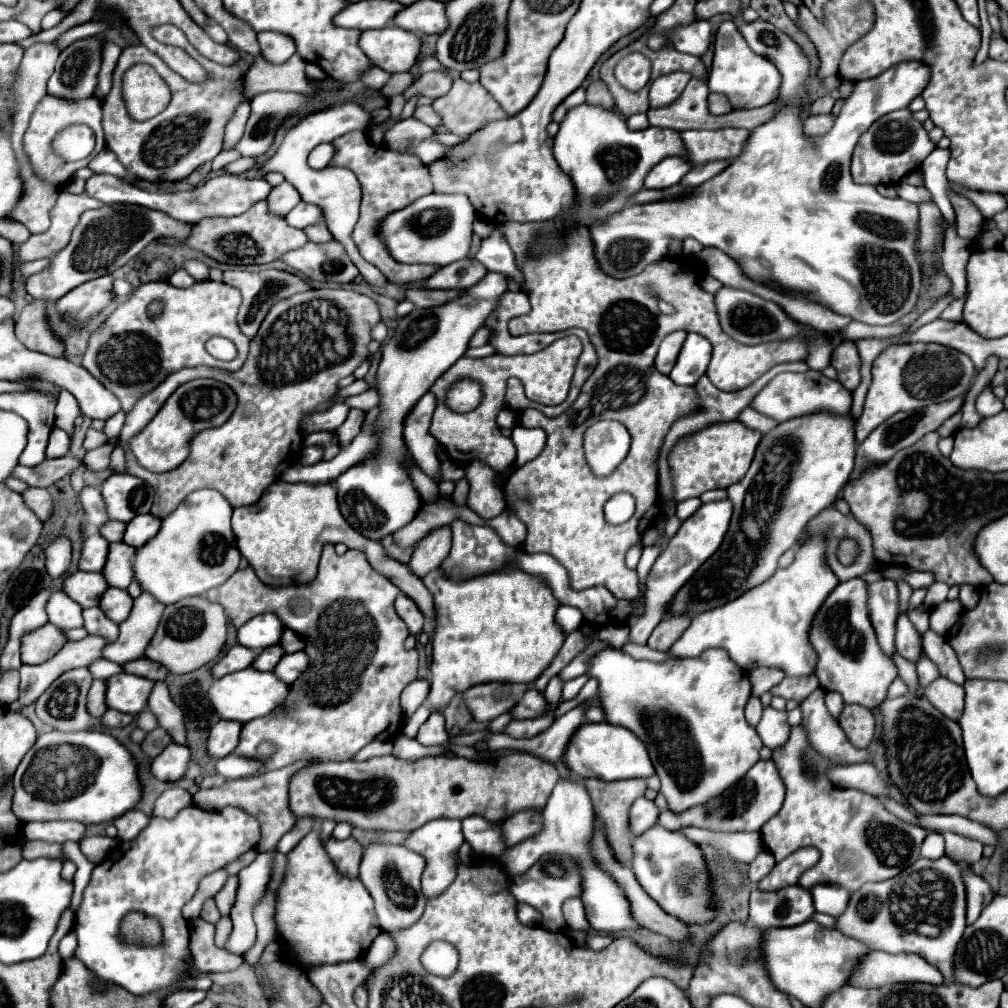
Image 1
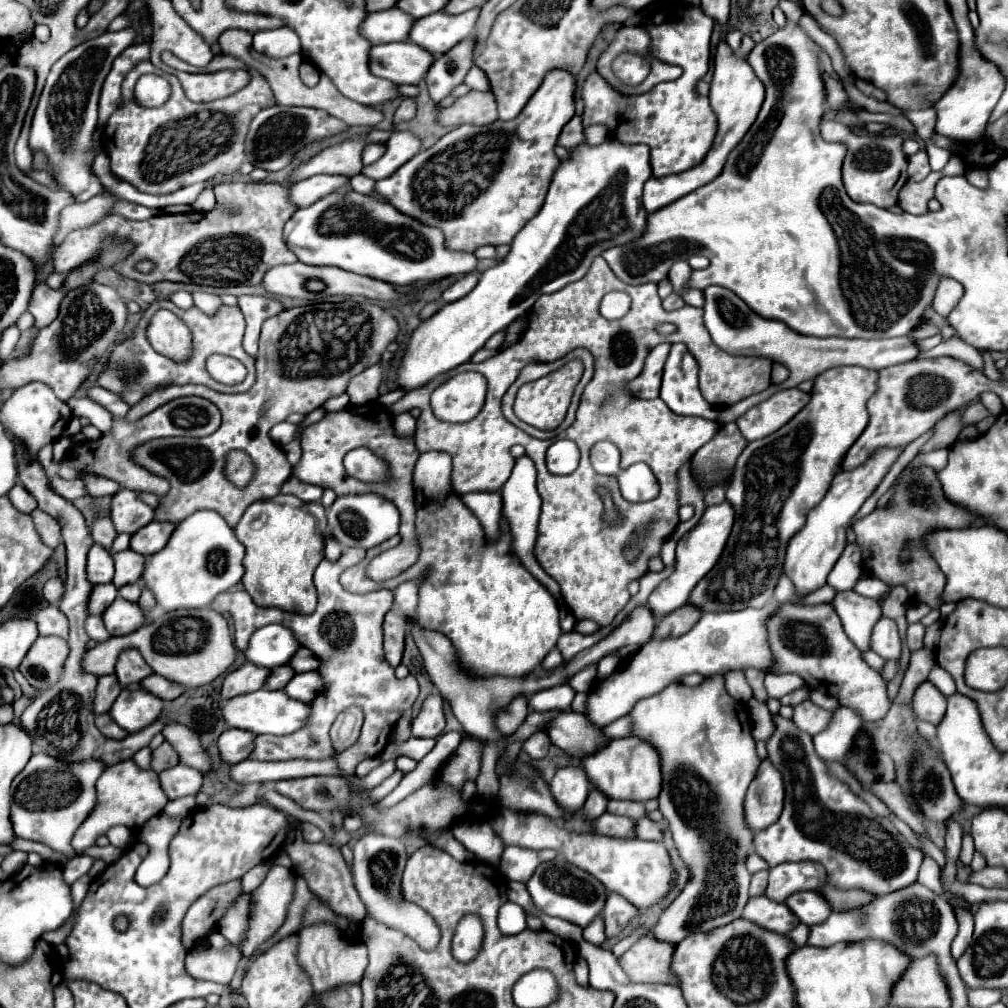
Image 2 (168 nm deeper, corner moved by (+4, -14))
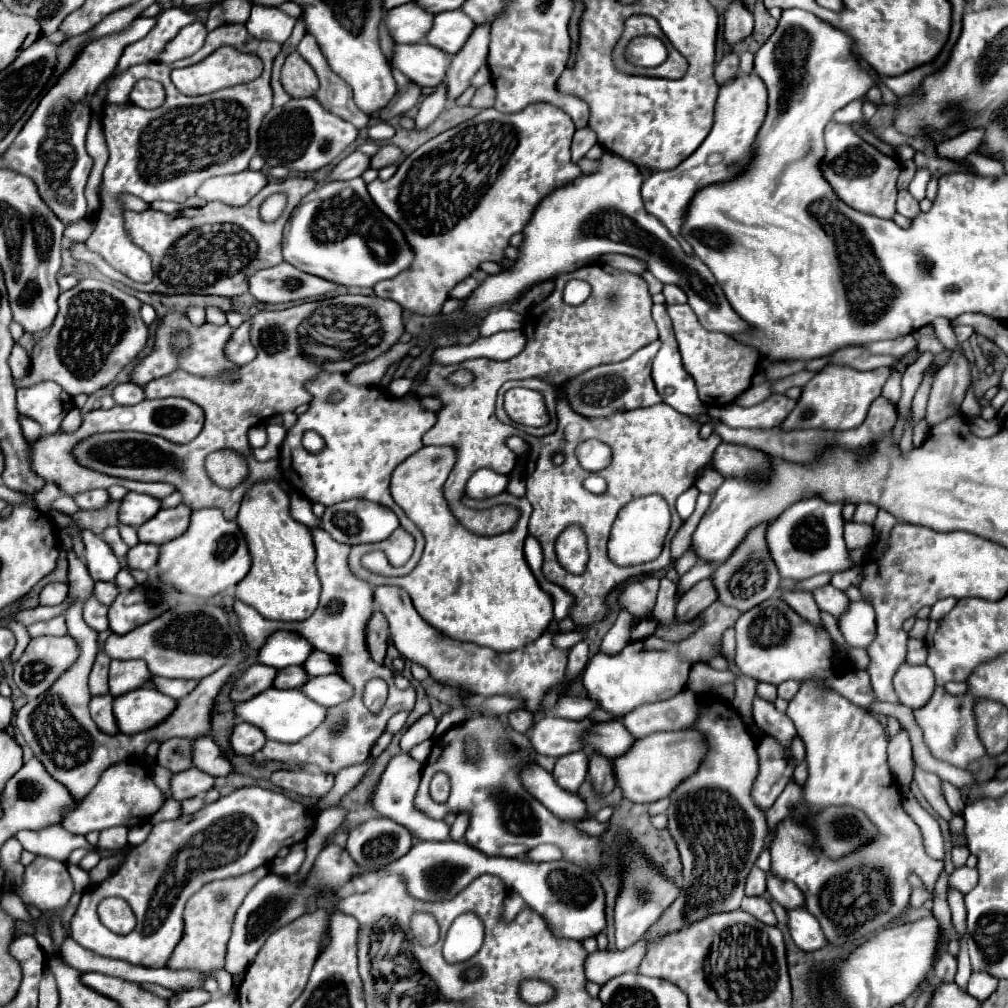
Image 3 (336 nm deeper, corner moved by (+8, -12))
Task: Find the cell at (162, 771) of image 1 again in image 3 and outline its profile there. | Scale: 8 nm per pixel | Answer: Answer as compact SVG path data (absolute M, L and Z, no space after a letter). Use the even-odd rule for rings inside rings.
M189 768L189 772L177 772L171 780L171 798L185 800L199 796L207 790L211 790L215 784L215 778L205 774L199 768Z

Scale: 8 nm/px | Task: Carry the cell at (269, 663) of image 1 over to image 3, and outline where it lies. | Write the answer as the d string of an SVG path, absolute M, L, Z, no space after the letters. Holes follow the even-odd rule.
M289 666L283 670L277 670L277 676L273 680L275 688L299 688L305 682L307 674L301 666Z

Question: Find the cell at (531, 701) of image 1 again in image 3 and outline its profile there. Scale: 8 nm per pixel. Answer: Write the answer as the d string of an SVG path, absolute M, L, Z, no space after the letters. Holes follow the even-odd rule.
M617 720L613 722L595 722L595 728L585 736L585 752L601 752L603 756L615 758L629 750L633 744L633 736L625 730L625 726Z

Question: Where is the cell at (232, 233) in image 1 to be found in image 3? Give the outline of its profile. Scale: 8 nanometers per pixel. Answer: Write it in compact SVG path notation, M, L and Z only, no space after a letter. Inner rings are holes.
M283 178L267 184L257 192L249 204L243 208L231 208L221 202L207 202L203 208L187 208L189 212L165 214L157 210L145 212L123 212L125 232L129 238L149 252L153 260L153 280L139 284L123 276L121 272L109 268L103 256L91 252L85 242L73 242L69 252L73 258L93 264L101 274L111 280L123 282L129 288L143 292L161 292L161 294L217 294L217 296L241 296L249 288L249 276L253 272L281 264L281 234L283 226L291 216L291 210L315 188L315 180L309 178ZM271 194L285 194L287 206L275 222L265 222L259 216L259 208L265 198Z

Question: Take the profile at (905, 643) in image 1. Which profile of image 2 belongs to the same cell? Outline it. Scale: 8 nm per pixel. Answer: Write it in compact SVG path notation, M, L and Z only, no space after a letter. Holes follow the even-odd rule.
M881 616L871 632L871 650L877 652L881 658L897 660L901 656L901 640L897 634L897 624L891 618Z

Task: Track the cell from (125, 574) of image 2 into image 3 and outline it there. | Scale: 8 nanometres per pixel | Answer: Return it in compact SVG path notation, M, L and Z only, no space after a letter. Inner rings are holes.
M137 544L129 548L125 556L125 564L129 570L151 570L157 564L159 546L155 544Z

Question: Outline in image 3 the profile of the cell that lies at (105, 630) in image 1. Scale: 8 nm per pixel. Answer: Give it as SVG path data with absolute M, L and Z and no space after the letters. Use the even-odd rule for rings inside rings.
M89 598L83 608L83 620L95 630L95 632L105 632L109 630L107 622L107 606L99 604L95 598Z

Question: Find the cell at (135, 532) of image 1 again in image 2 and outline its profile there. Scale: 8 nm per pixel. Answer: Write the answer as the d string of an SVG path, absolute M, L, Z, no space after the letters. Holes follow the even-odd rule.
M153 520L151 524L147 524L145 528L141 528L133 534L131 550L141 552L145 556L151 556L151 554L159 552L169 542L175 526L177 526L177 522L157 522L157 520Z

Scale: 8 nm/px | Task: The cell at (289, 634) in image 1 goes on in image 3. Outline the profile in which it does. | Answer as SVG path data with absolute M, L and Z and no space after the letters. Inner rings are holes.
M313 650L309 654L309 660L305 660L303 664L305 672L309 676L319 676L319 674L333 674L337 672L337 666L333 664L333 658L325 652L319 652L319 650Z

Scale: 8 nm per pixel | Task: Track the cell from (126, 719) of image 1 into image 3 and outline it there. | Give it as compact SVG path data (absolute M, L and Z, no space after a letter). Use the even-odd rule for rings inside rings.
M107 694L107 696L93 696L91 704L89 704L89 710L91 710L93 722L97 724L97 728L101 732L117 734L119 728L117 728L117 722L113 718L113 712L111 712L111 702L113 702L111 694Z

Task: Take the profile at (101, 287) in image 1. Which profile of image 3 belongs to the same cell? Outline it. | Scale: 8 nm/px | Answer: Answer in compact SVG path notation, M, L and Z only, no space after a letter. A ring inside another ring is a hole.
M93 278L79 280L77 286L59 294L57 318L51 324L49 332L41 340L35 342L29 374L23 376L21 380L15 380L15 388L33 386L41 380L53 380L61 388L65 388L65 392L69 392L69 396L79 396L79 394L91 394L91 392L107 386L109 382L115 380L117 372L139 354L139 350L147 342L147 326L143 324L143 320L139 316L139 306L141 306L141 302L135 296L125 294L123 290L115 288L113 284L93 280Z

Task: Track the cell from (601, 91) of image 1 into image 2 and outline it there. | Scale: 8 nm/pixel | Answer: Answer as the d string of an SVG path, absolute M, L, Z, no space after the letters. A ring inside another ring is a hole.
M596 124L584 128L586 142L590 145L599 145L609 136L606 126Z

